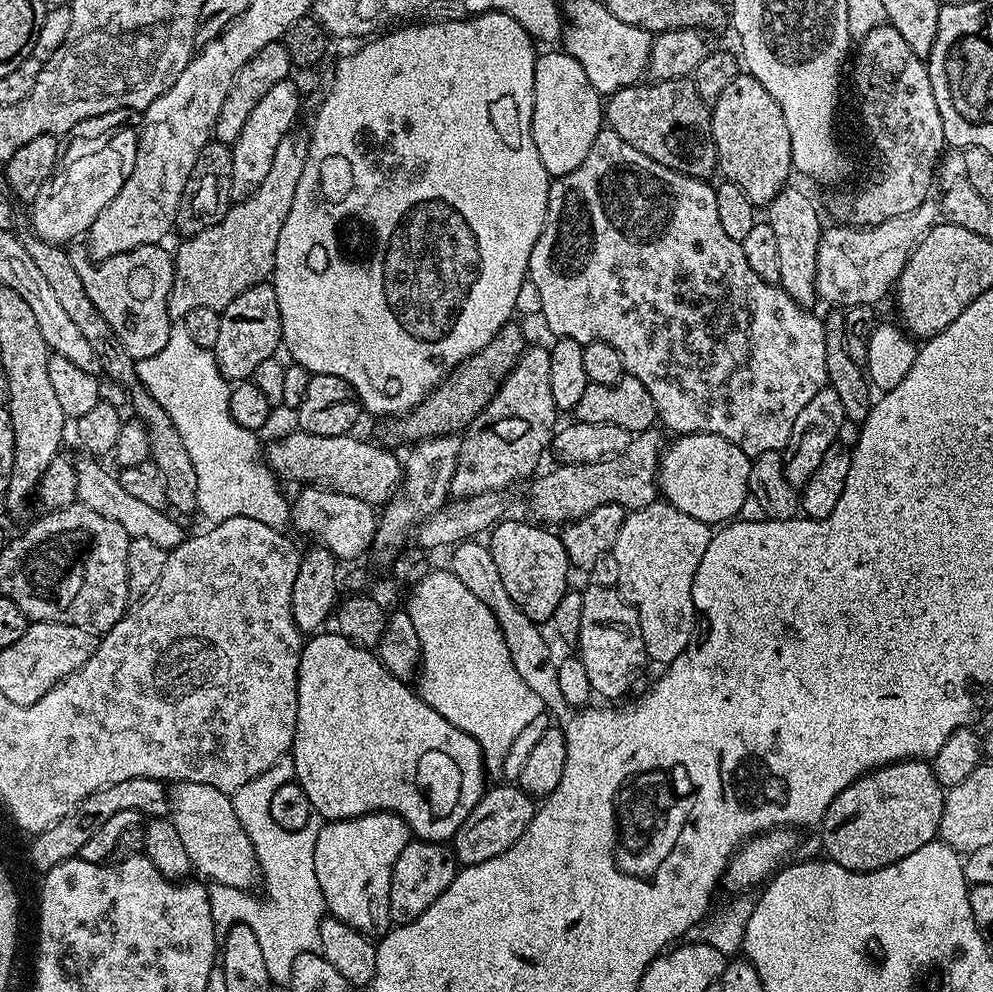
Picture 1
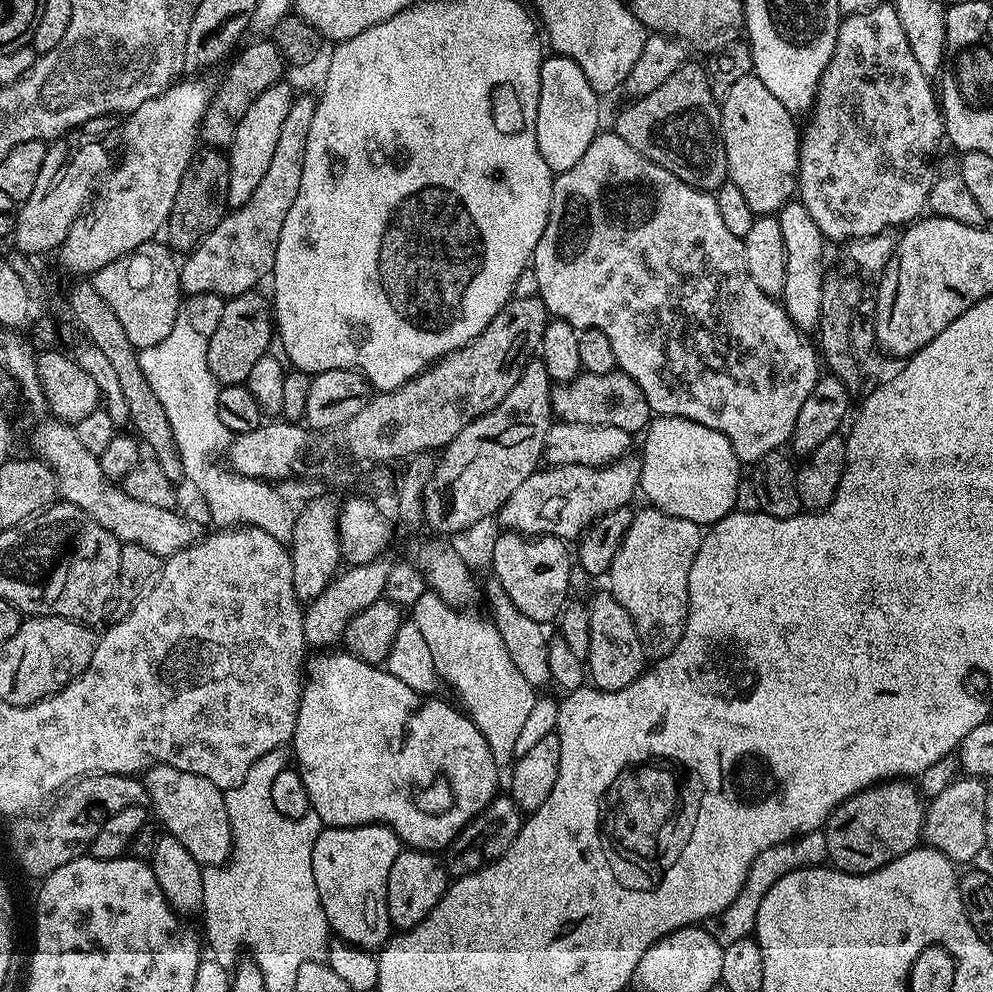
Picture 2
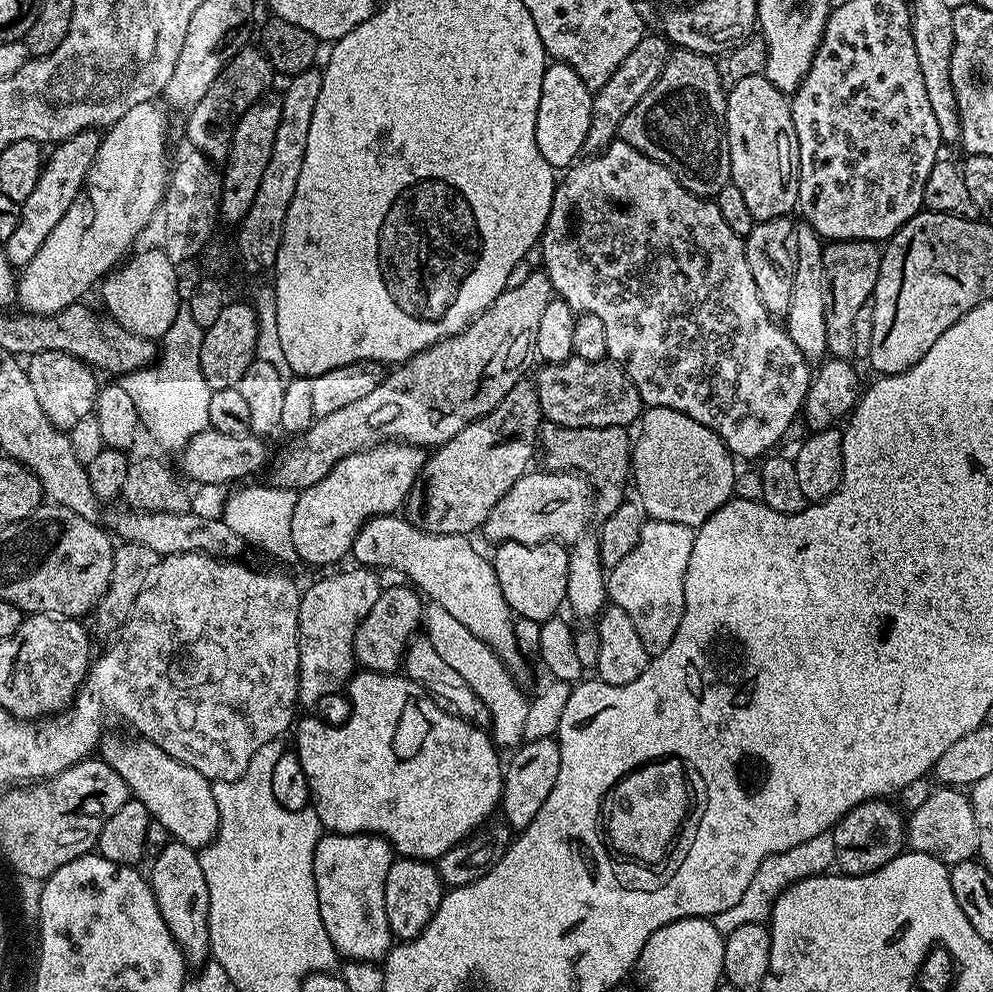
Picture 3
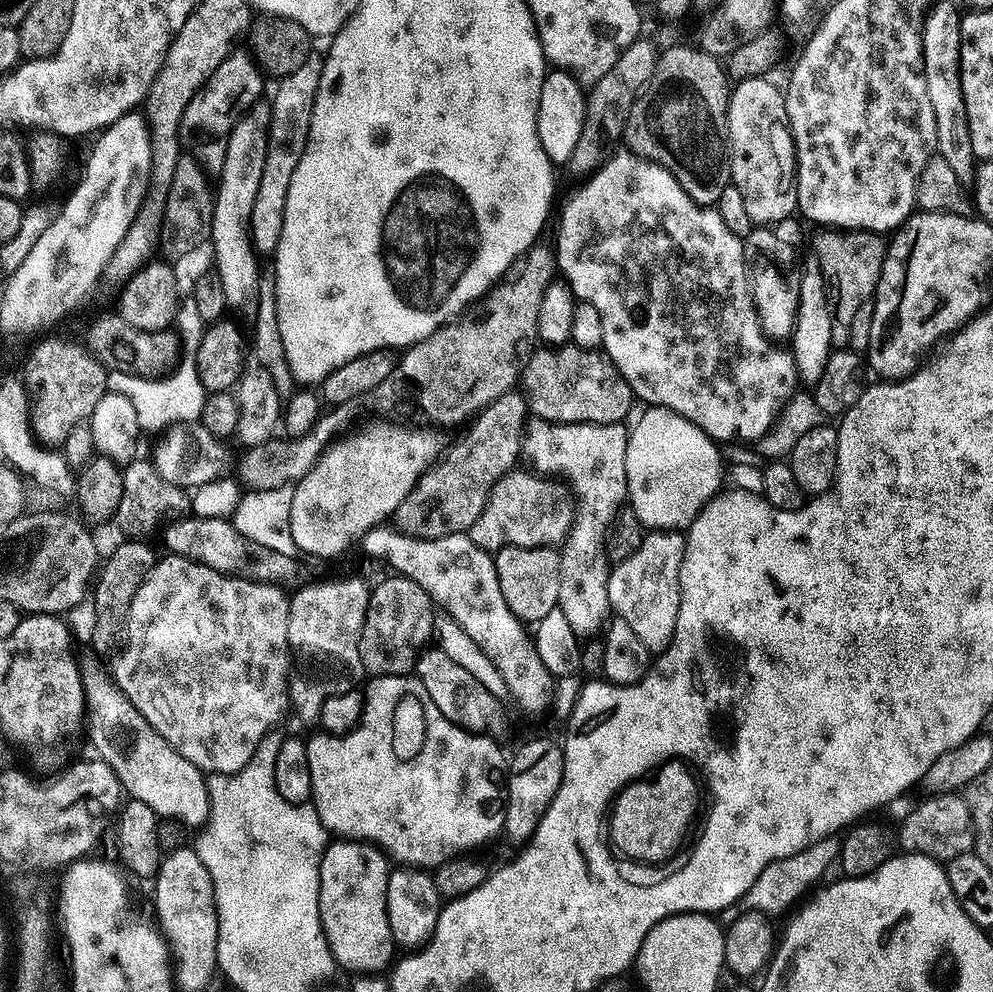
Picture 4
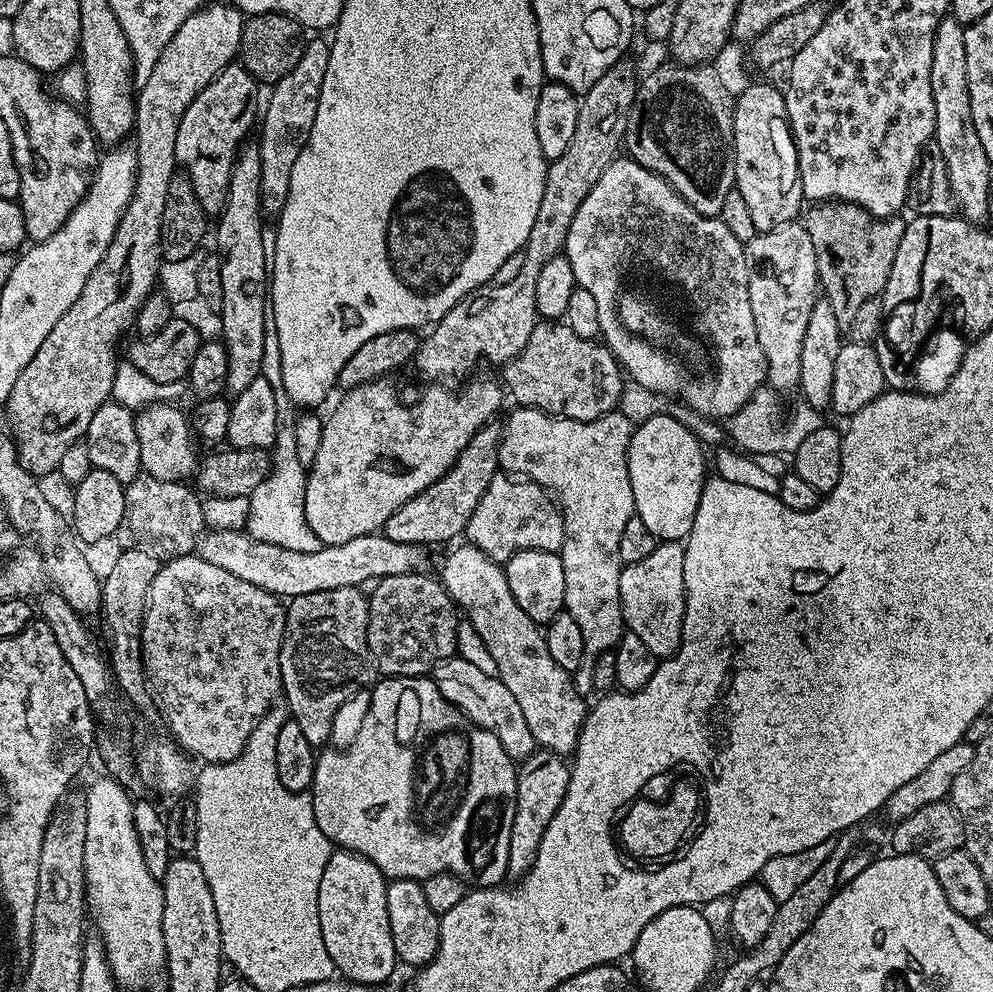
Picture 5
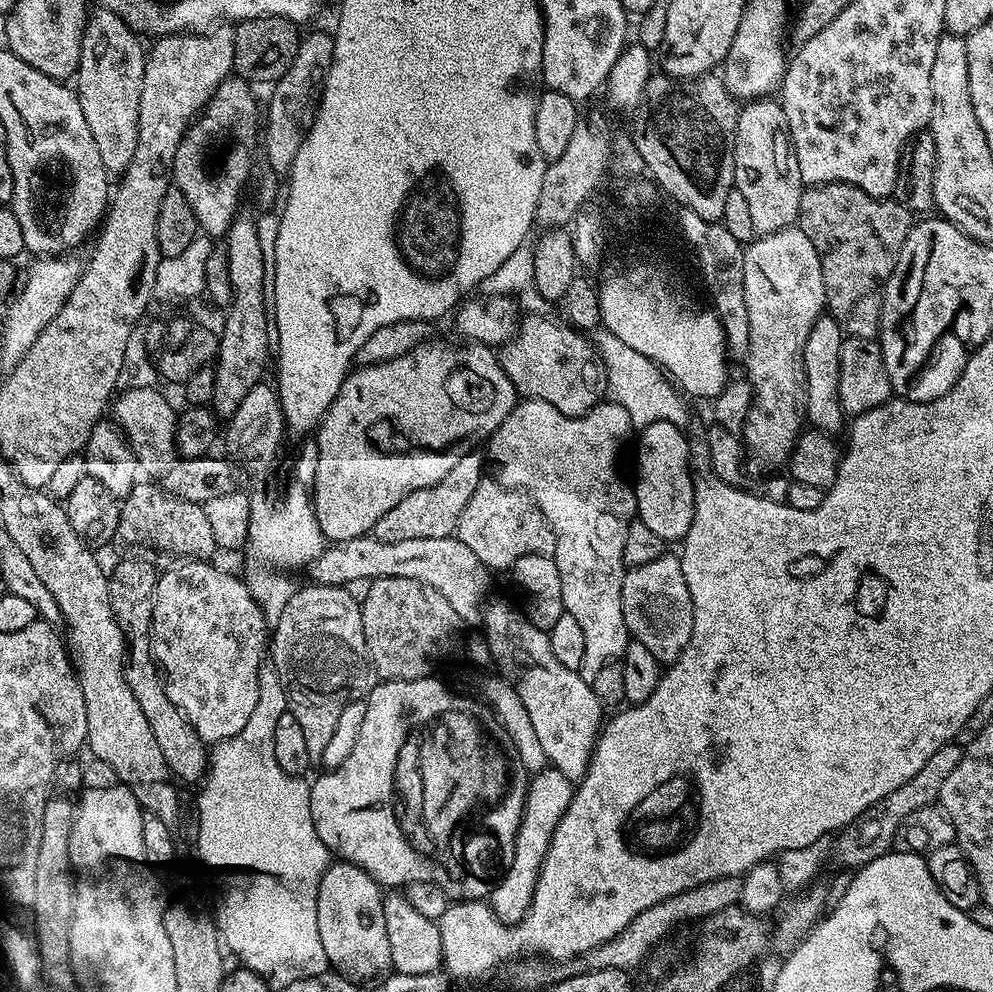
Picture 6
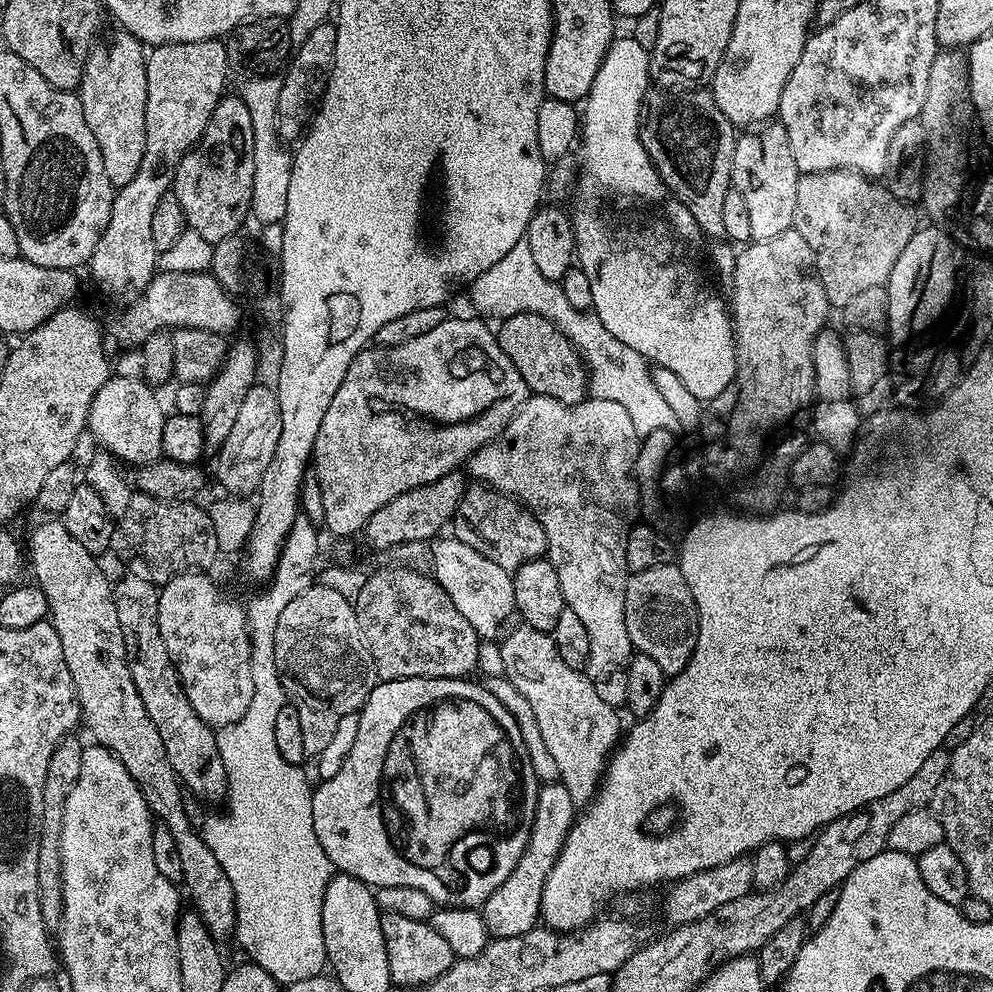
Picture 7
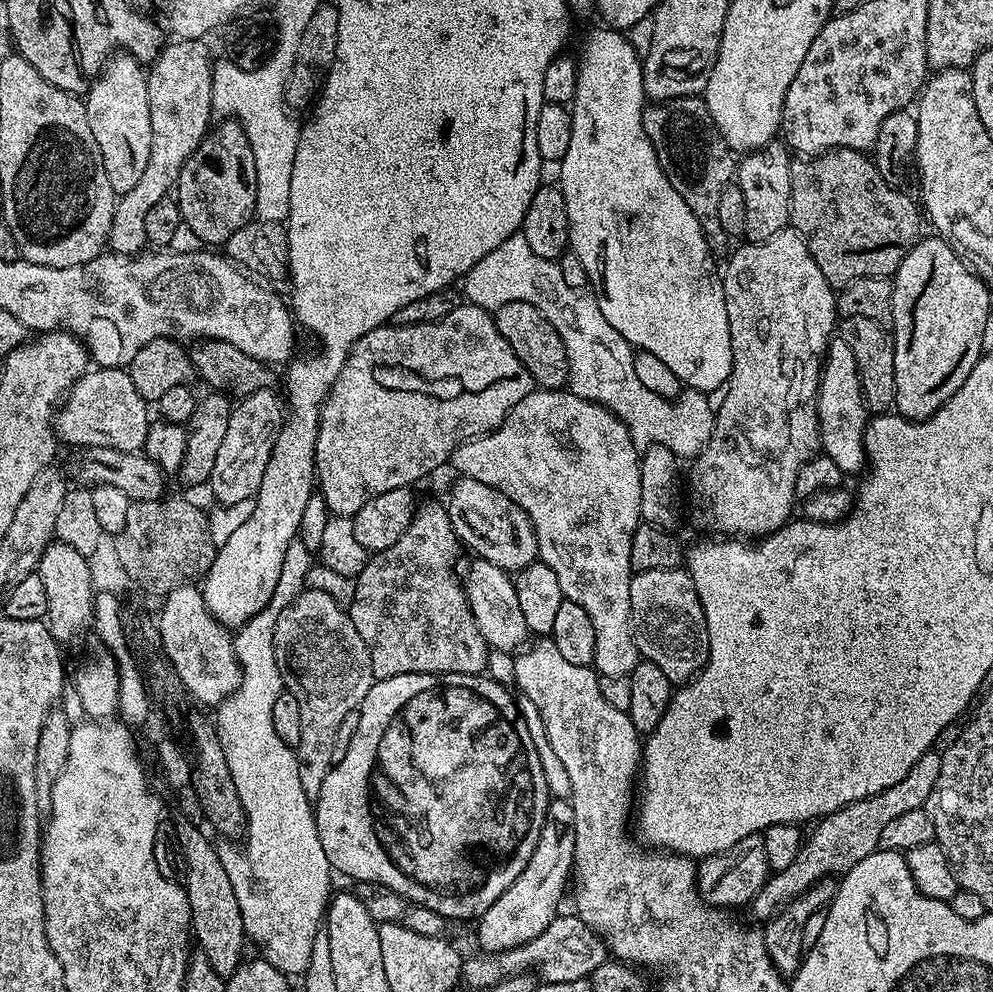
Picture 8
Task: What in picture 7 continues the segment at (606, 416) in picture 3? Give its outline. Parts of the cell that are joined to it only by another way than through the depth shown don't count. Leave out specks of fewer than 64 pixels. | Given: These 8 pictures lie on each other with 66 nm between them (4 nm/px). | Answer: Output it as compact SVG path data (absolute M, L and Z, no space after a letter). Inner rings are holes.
M533 312L505 317L497 327L497 340L503 352L517 367L531 393L579 404L587 395L587 369L579 352L549 319Z

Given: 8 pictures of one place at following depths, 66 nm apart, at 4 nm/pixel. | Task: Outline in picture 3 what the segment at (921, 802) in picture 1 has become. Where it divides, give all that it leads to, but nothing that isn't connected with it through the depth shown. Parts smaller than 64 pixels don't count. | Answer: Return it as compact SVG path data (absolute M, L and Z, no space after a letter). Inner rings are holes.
M887 799L868 800L848 812L831 829L836 847L835 867L846 876L865 876L886 866L906 848L906 816Z

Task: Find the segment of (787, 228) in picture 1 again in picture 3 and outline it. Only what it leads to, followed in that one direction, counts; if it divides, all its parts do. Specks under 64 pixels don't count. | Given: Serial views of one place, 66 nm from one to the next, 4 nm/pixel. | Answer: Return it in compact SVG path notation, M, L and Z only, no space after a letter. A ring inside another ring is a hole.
M806 222L795 225L796 269L794 270L794 290L790 292L790 306L786 313L786 331L788 337L798 346L798 350L810 362L825 359L826 346L826 310L828 309L828 279L824 269L825 241Z

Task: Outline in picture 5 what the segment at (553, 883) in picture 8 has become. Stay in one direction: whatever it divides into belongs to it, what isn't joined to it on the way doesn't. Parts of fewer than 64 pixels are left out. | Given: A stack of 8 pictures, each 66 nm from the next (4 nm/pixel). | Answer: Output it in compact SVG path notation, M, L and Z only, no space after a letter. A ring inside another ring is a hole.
M537 750L530 758L519 761L516 769L516 801L514 802L514 822L510 822L510 858L508 876L522 878L534 866L538 846L542 846L542 834L550 826L550 818L558 814L562 798L570 786L572 773L569 761L557 752Z

